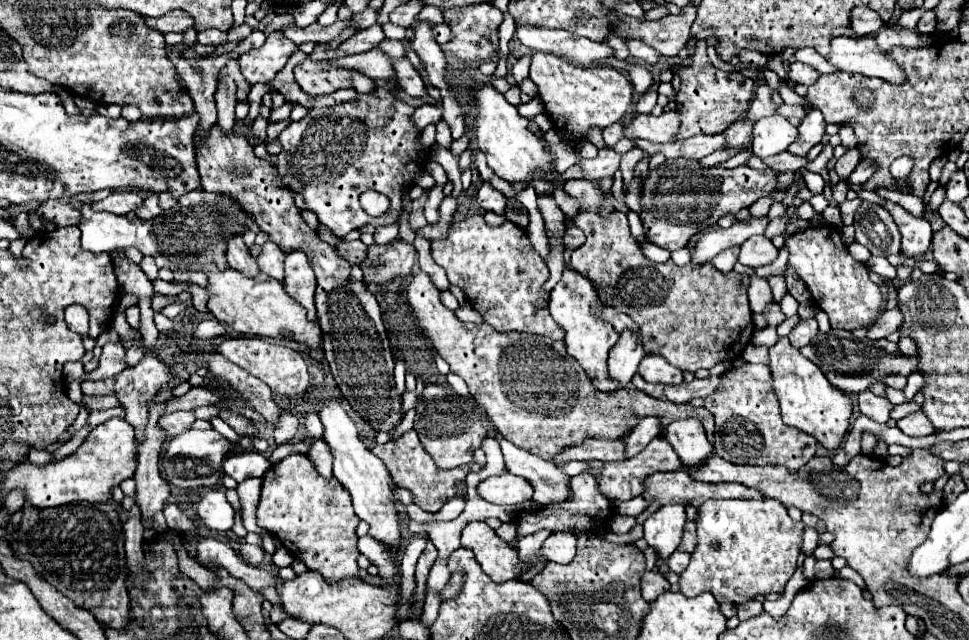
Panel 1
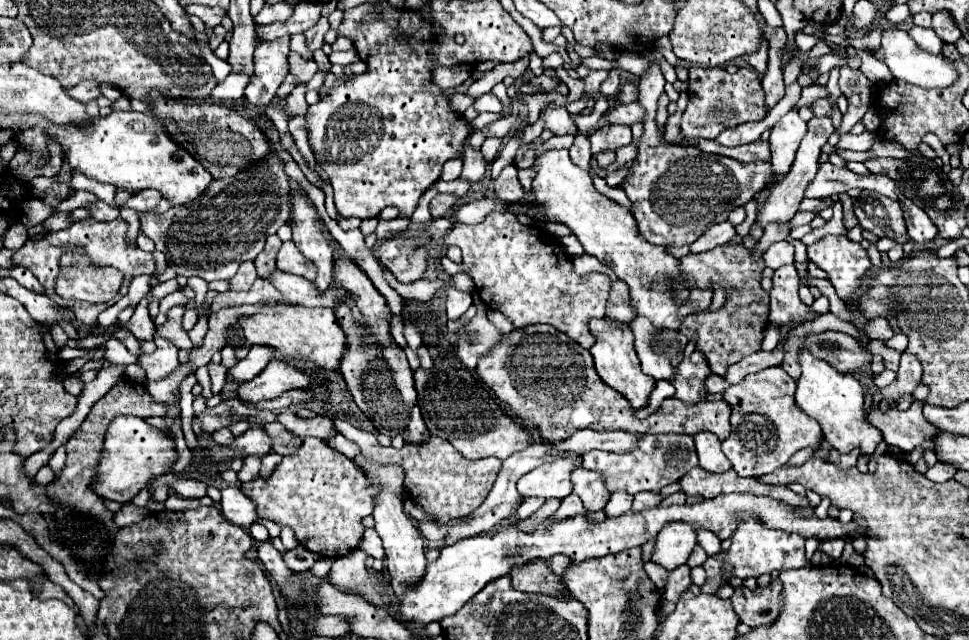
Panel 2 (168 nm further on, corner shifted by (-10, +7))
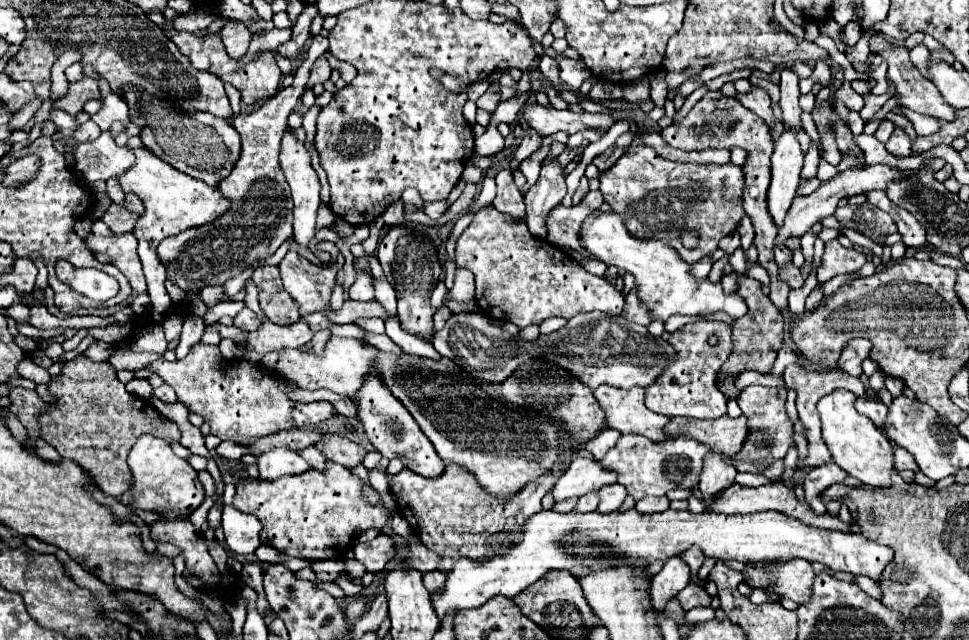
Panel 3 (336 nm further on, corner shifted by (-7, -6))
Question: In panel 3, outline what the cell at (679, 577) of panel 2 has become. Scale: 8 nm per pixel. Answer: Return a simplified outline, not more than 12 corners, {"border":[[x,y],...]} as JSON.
{"border":[[693,581],[677,593],[683,611],[711,605],[711,595]]}

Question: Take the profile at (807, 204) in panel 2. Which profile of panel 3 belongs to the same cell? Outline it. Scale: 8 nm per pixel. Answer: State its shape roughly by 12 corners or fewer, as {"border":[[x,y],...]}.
{"border":[[871,203],[843,205],[843,227],[873,241],[897,233],[893,217]]}

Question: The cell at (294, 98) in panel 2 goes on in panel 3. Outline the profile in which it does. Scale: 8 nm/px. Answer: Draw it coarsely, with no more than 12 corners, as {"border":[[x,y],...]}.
{"border":[[325,57],[317,59],[313,65],[307,89],[315,83],[325,83],[331,75]]}

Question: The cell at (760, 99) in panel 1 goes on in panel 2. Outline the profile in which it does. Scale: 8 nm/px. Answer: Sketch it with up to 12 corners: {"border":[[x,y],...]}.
{"border":[[812,84],[802,90],[796,108],[828,98],[824,86]]}

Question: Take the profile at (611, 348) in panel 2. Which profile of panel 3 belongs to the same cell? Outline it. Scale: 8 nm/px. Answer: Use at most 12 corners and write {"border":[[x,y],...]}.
{"border":[[599,385],[593,393],[609,427],[667,439],[669,417],[647,409],[643,387]]}

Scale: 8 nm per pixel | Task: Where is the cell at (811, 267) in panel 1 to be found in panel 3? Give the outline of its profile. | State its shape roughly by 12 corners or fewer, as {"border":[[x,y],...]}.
{"border":[[837,239],[825,245],[817,281],[857,273],[863,253],[845,249]]}

